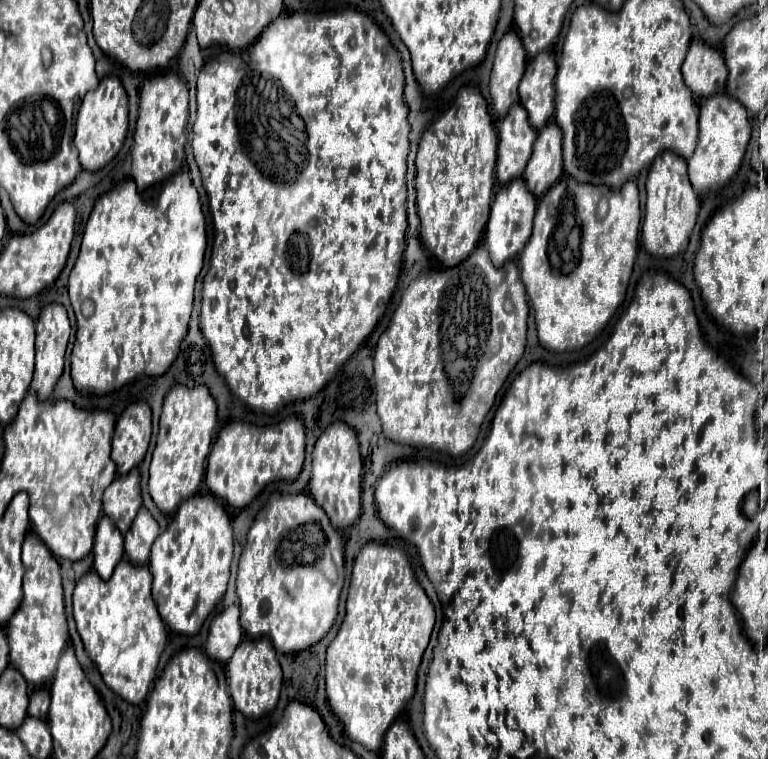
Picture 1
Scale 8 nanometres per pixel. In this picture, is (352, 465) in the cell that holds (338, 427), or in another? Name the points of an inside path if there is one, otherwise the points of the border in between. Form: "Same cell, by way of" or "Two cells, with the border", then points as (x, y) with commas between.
Same cell, by way of (343, 446)

